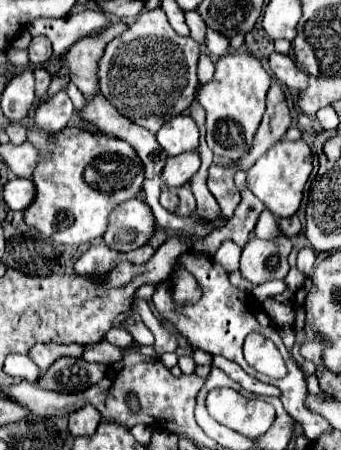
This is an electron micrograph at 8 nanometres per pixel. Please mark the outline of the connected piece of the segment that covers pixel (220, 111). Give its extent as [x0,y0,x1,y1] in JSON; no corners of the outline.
[197,50,271,160]

